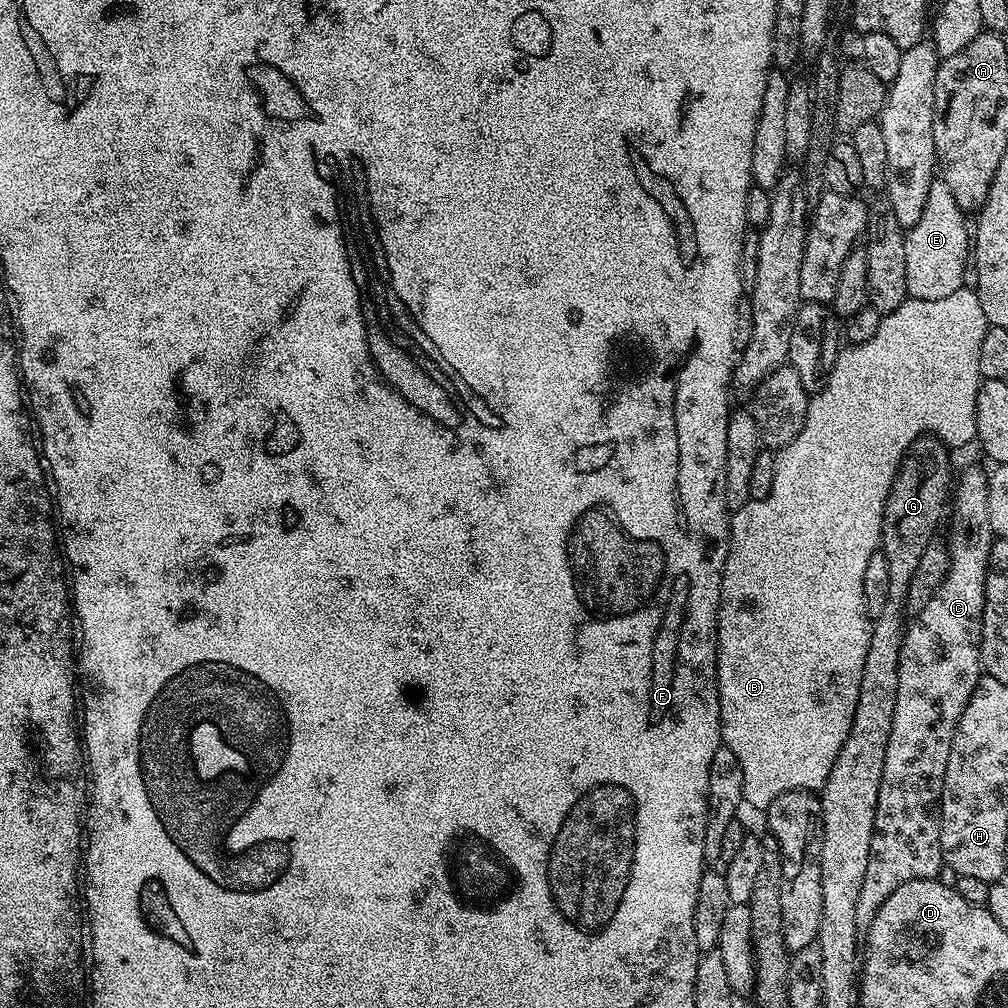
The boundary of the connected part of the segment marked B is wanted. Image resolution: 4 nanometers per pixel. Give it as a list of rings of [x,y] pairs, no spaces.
[[[962,287],[954,294],[934,301],[904,300],[902,306],[881,319],[878,334],[874,334],[870,342],[841,347],[826,386],[822,386],[822,390],[809,399],[802,434],[775,453],[774,486],[770,486],[770,494],[761,500],[749,499],[747,504],[731,513],[728,557],[720,583],[720,612],[716,616],[716,684],[720,695],[720,739],[723,747],[734,750],[734,758],[738,758],[738,766],[742,766],[744,804],[747,807],[767,810],[778,794],[799,788],[803,792],[823,789],[838,758],[838,750],[842,750],[850,734],[854,706],[858,706],[858,686],[862,686],[862,666],[866,666],[866,650],[870,646],[872,633],[862,594],[862,577],[866,575],[866,562],[870,562],[882,544],[880,535],[884,507],[892,479],[905,452],[919,436],[931,434],[953,449],[976,440],[976,403],[982,383],[978,350],[982,350],[982,338],[989,327],[986,314],[982,314],[982,302],[978,302],[978,294],[970,288]]]

